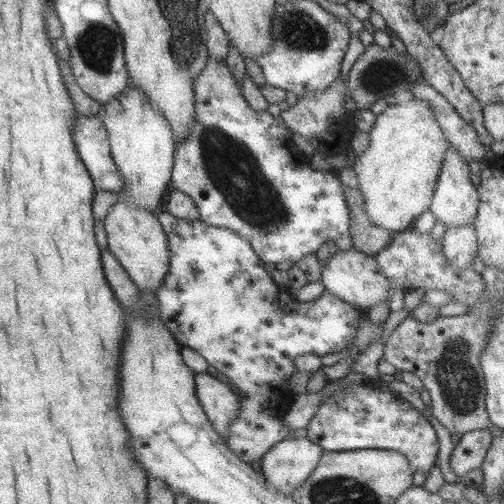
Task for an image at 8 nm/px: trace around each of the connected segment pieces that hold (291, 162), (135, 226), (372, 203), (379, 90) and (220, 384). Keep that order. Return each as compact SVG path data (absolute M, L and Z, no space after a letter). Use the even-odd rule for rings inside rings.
M208 56L205 69L195 80L196 121L188 129L189 136L176 142L172 186L196 203L200 221L227 228L244 237L264 263L297 264L308 254L317 254L317 250L327 242L333 242L339 250L353 248L350 209L338 175L313 170L308 163L301 162L302 153L294 144L292 135L288 134L281 116L275 118L269 112L256 113L246 102L242 89L236 86L236 79L227 66L226 61Z
M119 200L103 220L108 249L141 292L156 292L170 270L169 240L158 217L130 202Z
M420 99L388 105L382 114L376 115L376 123L368 134L370 146L356 156L352 167L369 217L376 226L394 234L408 230L429 209L451 144L438 126L432 109Z
M396 42L390 48L380 48L372 43L356 60L355 64L349 71L350 102L356 103L354 110L369 109L374 100L385 98L388 95L399 95L401 92L411 92L411 86L419 80L425 80L425 76L421 71L421 66L412 60L412 56L407 52L402 54L401 44Z
M207 372L196 373L195 387L198 400L214 430L226 441L231 435L231 422L240 412L239 396L230 386Z

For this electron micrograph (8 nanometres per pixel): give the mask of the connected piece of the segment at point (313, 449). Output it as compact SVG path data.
M308 437L281 440L264 454L261 464L264 481L284 495L292 497L292 491L304 485L314 468L318 466L323 454L324 450L320 448L320 445L308 440Z

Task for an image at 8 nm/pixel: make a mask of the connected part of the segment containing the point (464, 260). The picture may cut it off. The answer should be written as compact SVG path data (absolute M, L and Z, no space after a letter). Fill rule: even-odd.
M474 222L465 226L447 229L443 236L443 252L448 263L455 268L472 267L478 252Z

